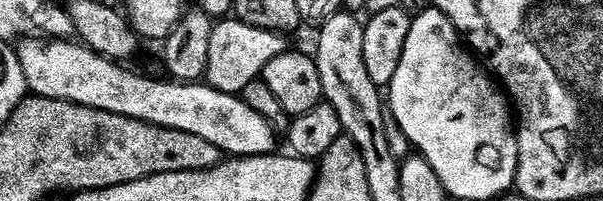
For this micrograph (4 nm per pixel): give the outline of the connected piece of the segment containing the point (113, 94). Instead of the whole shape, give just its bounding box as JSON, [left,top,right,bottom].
[16,37,276,157]

